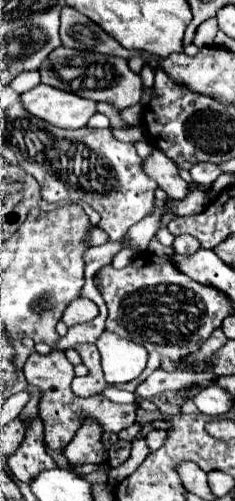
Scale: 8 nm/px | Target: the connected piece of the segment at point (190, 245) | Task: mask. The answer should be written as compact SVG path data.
M179 235L179 237L175 237L173 249L179 255L193 255L193 251L199 249L199 241L195 237L191 237L191 235Z

